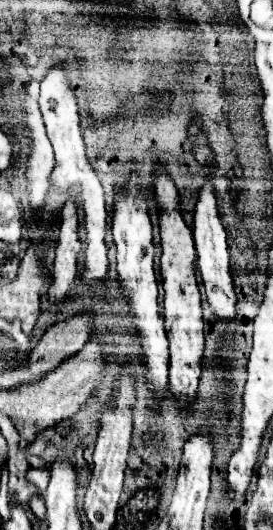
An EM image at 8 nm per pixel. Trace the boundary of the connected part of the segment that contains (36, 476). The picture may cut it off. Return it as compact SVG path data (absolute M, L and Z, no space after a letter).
M32 468L27 473L27 479L31 479L31 483L35 483L41 491L47 489L47 481L49 481L49 471L43 468Z

